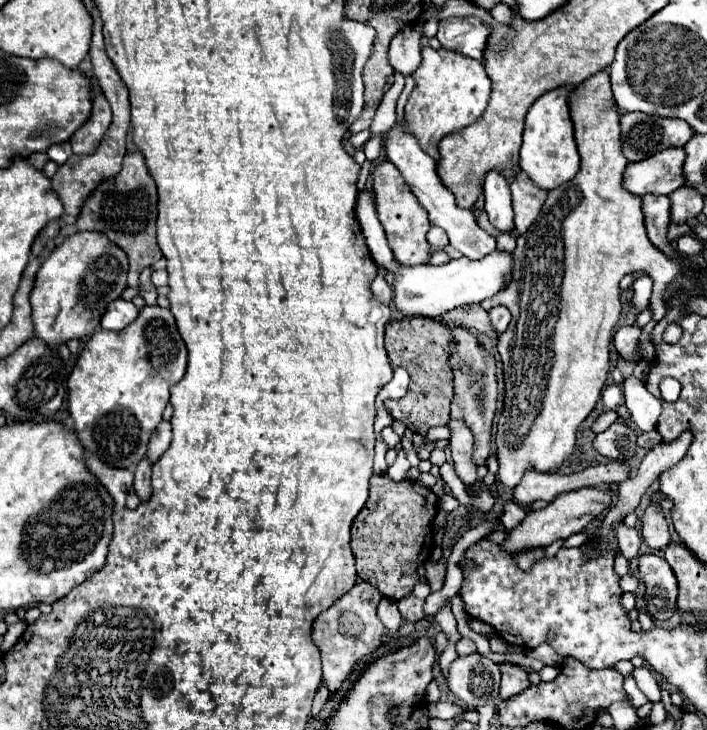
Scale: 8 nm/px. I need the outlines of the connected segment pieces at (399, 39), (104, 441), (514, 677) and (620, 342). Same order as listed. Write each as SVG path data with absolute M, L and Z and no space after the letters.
M411 24L403 28L389 48L389 62L395 72L409 76L421 64L421 24Z
M145 306L139 310L139 316L121 332L97 330L87 340L81 350L77 364L67 380L69 386L69 412L75 420L75 432L81 444L101 458L105 464L115 468L133 470L139 460L143 460L147 442L161 422L161 414L169 404L169 388L177 384L187 368L187 348L179 330L175 326L173 314L161 306Z
M503 664L501 666L501 686L499 686L498 702L503 702L519 692L525 692L531 686L527 672L519 666L511 666L511 664Z
M623 326L615 332L613 336L613 346L617 352L621 352L623 356L633 356L633 348L635 344L639 342L639 336L641 336L641 326Z

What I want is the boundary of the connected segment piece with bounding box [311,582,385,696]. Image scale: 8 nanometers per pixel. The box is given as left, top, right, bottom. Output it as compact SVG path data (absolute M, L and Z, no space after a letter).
M359 582L345 596L341 596L329 610L319 614L311 626L311 640L319 648L323 662L323 686L329 690L329 696L335 696L343 686L347 676L353 672L353 666L367 654L375 652L385 634L385 626L377 618L377 604L383 600L379 590L373 584Z

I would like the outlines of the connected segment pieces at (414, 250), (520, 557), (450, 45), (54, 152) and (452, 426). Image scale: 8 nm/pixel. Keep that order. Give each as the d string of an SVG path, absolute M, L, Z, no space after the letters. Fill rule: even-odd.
M385 160L383 164L379 164L375 168L375 172L373 172L373 190L375 190L375 198L377 198L379 220L385 228L385 232L387 232L389 248L393 250L395 258L401 264L409 264L409 266L411 264L429 264L431 246L429 246L425 234L429 232L431 222L427 218L427 212L421 208L415 194L411 192L411 188L405 184L399 170L393 168L393 164L389 160Z
M535 548L526 552L518 554L514 559L519 568L522 570L529 570L531 566L541 558L544 557L544 548Z
M471 16L471 18L445 18L439 22L437 40L447 50L465 54L475 60L483 60L489 32L491 32L491 26L475 16ZM447 26L461 28L461 30L447 30Z
M59 144L51 146L51 148L47 150L47 156L49 156L49 160L53 160L57 166L61 166L61 164L67 162L67 154L65 154L63 146L59 146Z
M449 418L447 428L451 430L449 446L451 446L455 472L457 472L457 476L463 480L463 484L465 484L467 488L473 488L473 484L475 484L475 480L477 480L477 466L475 466L472 461L473 434L471 434L471 430L469 430L461 420L455 420L455 418Z

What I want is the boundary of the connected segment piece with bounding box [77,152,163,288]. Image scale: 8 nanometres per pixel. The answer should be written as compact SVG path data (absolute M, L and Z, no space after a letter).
M129 152L123 160L123 170L103 184L87 198L83 210L77 218L77 228L101 232L113 244L123 248L129 256L129 274L127 284L131 288L139 286L139 274L143 268L157 262L163 254L155 242L155 220L157 220L157 188L153 178L147 172L145 158L141 152Z

